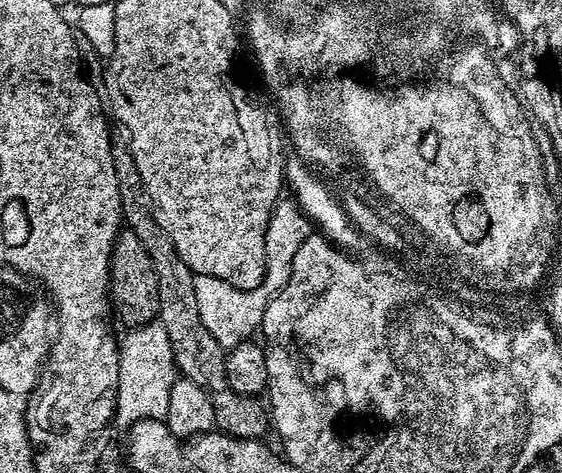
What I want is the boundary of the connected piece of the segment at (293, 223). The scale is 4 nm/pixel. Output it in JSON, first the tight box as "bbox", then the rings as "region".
{"bbox":[195,198,311,350],"region":[[[293,198],[278,200],[267,226],[265,239],[265,277],[261,284],[253,284],[246,288],[236,288],[219,278],[197,276],[195,288],[201,288],[201,300],[221,300],[221,328],[217,328],[217,336],[221,336],[221,347],[228,350],[243,340],[248,340],[260,329],[261,319],[267,306],[283,290],[287,278],[291,278],[291,266],[295,262],[295,254],[299,254],[299,246],[311,235],[311,221],[302,212]]]}

